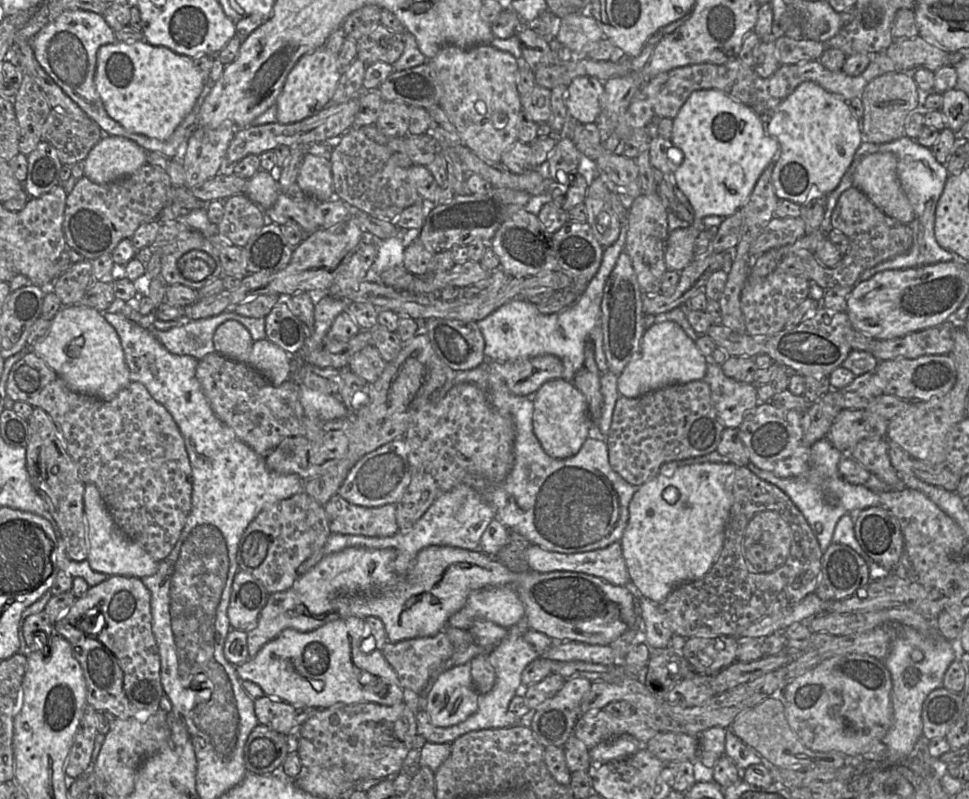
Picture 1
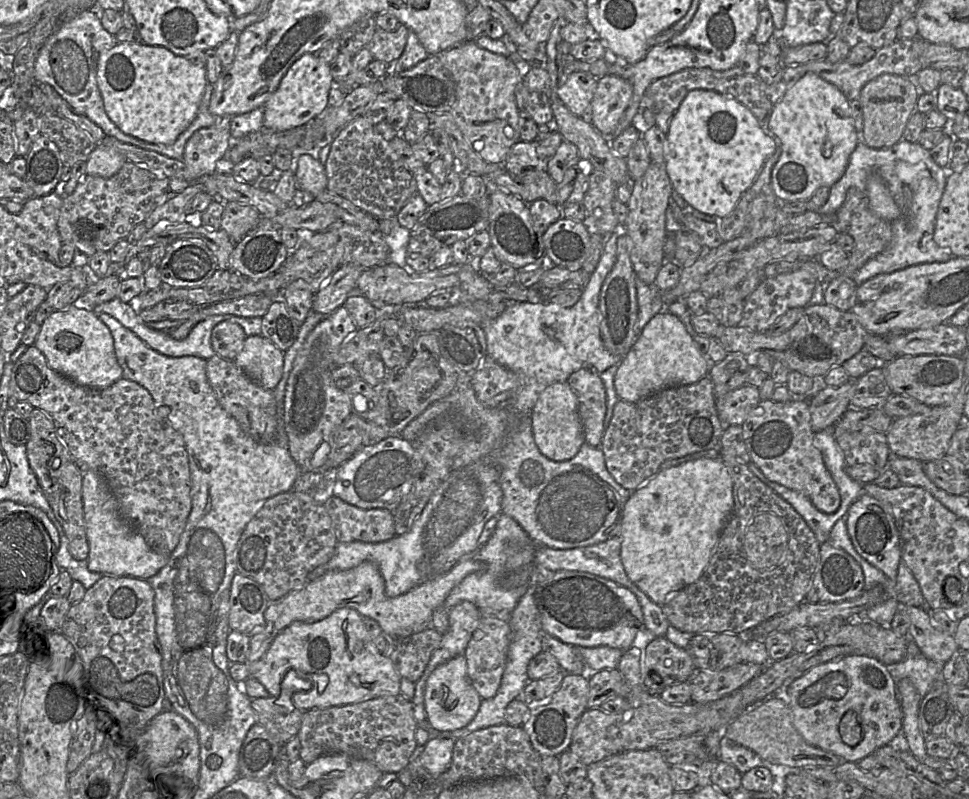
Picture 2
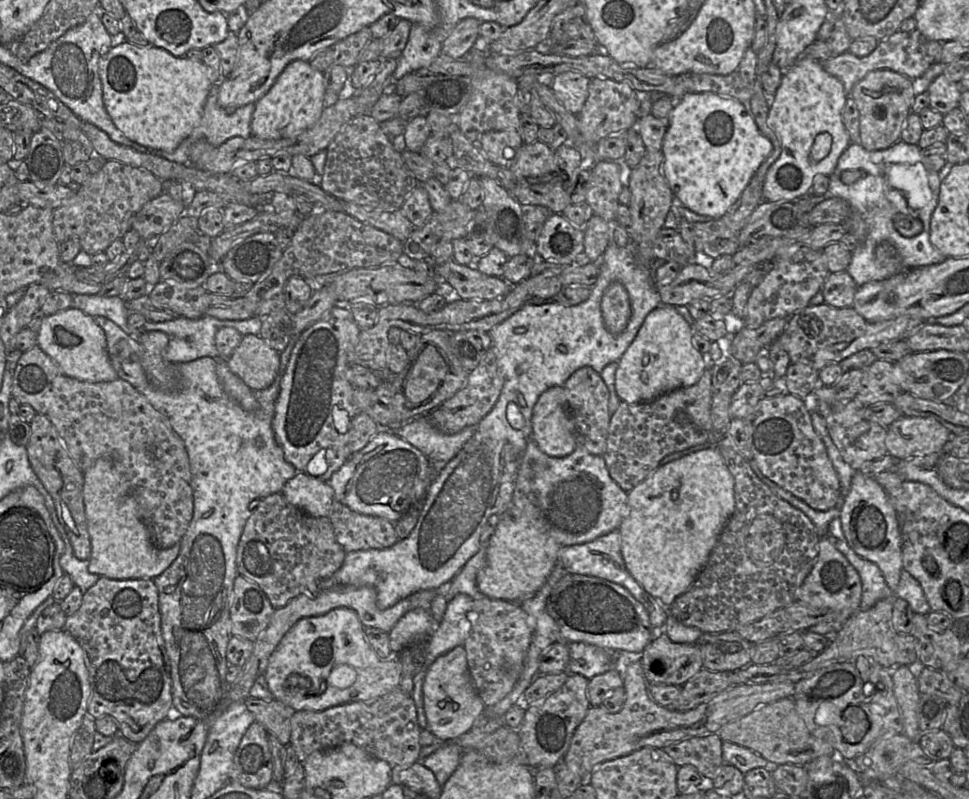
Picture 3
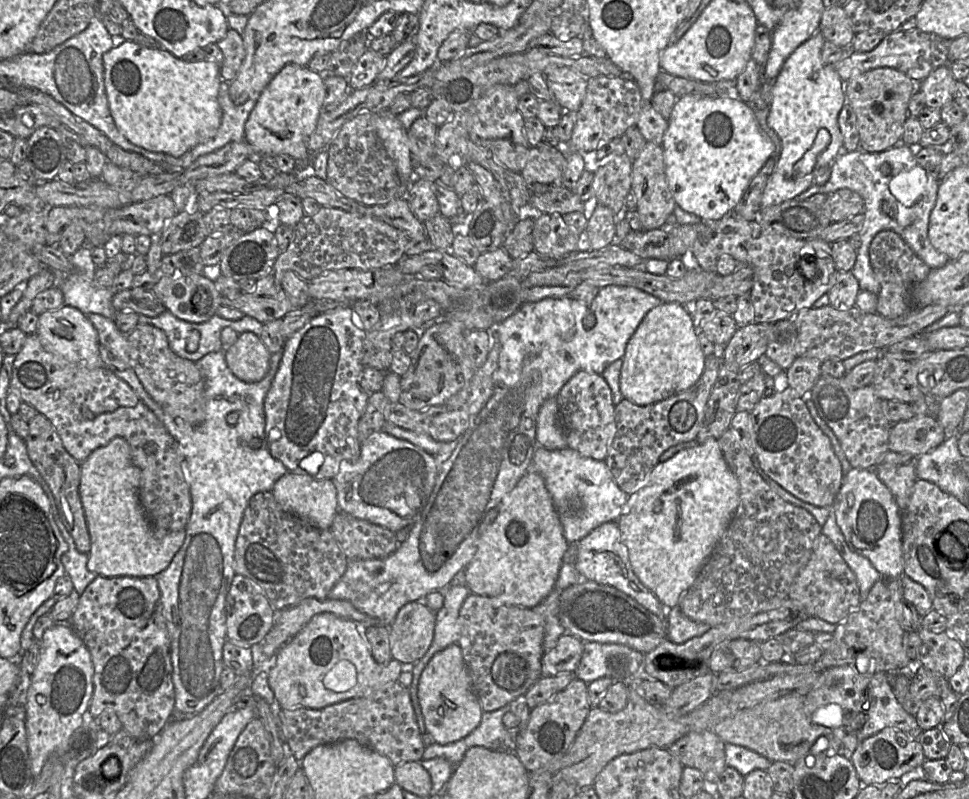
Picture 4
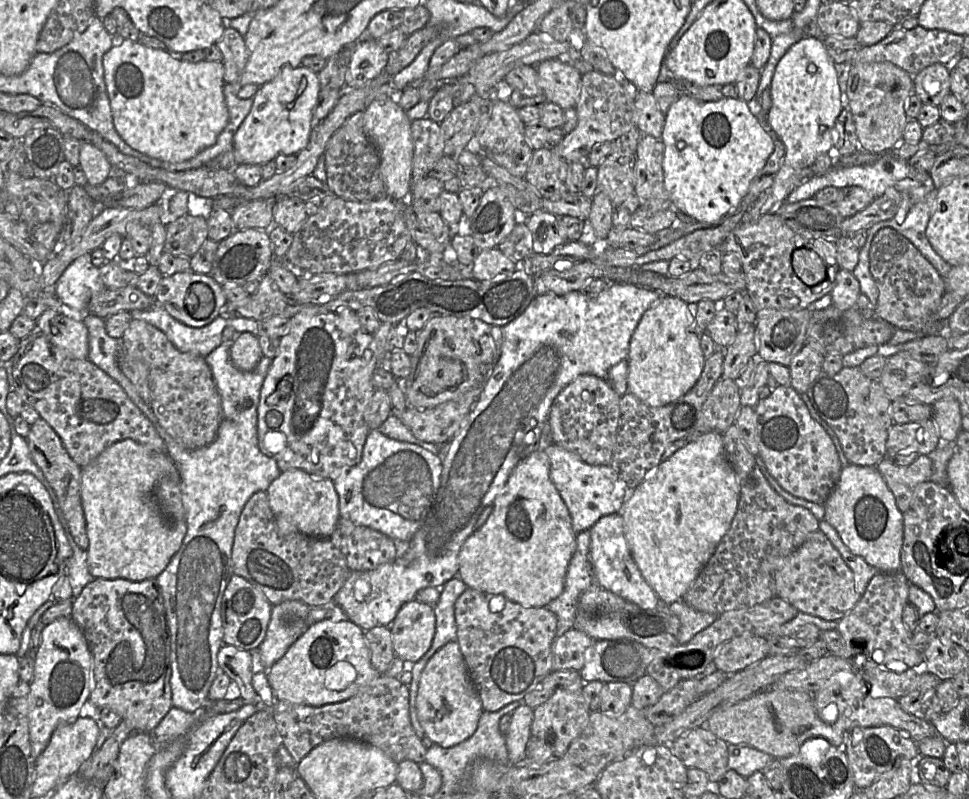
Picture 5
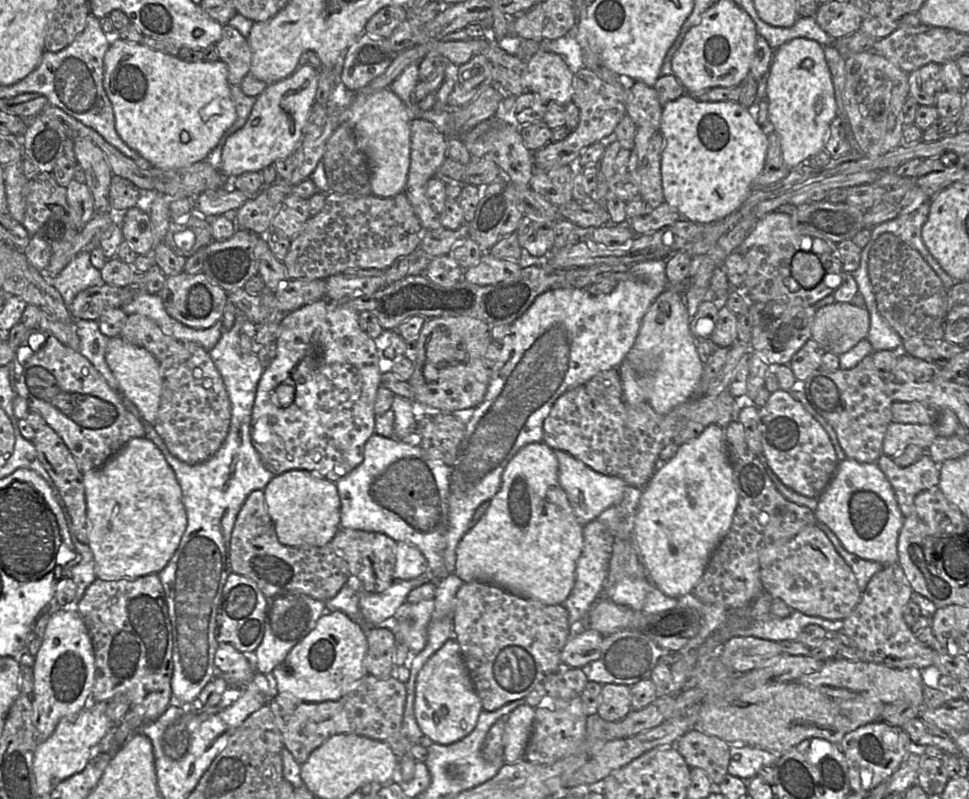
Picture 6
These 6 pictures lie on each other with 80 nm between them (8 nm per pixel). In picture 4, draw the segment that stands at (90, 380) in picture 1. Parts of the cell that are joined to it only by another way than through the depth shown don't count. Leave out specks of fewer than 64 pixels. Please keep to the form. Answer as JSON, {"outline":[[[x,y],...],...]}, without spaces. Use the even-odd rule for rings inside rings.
{"outline":[[[63,305],[39,315],[37,333],[43,347],[52,354],[89,369],[103,367],[98,333],[87,315],[77,308]]]}

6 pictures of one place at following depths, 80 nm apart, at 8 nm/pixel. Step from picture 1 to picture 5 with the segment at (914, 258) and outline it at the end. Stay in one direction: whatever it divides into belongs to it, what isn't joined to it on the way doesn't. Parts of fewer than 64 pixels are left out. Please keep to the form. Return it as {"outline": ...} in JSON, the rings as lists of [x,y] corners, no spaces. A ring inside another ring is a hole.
{"outline":[[[883,153],[878,160],[872,164],[852,167],[832,166],[825,175],[813,176],[796,187],[788,195],[785,202],[796,203],[813,198],[817,192],[829,186],[839,189],[849,186],[858,186],[869,192],[874,199],[884,195],[895,200],[899,204],[898,211],[892,219],[878,222],[867,230],[866,243],[860,249],[858,264],[852,271],[852,274],[859,281],[860,292],[868,297],[870,307],[874,313],[878,301],[878,288],[870,272],[869,251],[872,240],[879,230],[883,228],[892,228],[896,230],[919,250],[944,279],[948,276],[952,266],[945,262],[933,249],[926,237],[926,228],[934,212],[934,204],[938,191],[928,172],[918,170],[910,166],[907,161],[896,159],[889,153]]]}

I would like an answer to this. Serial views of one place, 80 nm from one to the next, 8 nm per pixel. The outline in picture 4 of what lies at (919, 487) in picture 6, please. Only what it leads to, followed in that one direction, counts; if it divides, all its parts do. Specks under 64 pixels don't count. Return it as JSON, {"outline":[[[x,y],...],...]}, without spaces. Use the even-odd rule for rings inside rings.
{"outline":[[[915,460],[902,465],[879,463],[874,468],[879,479],[892,493],[900,510],[907,506],[917,480]]]}

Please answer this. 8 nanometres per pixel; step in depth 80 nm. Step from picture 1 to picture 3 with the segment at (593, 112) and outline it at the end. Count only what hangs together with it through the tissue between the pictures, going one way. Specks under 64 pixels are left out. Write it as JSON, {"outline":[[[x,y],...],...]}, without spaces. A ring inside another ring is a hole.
{"outline":[[[563,72],[554,76],[551,89],[562,105],[578,115],[589,93],[590,79],[579,72]]]}

